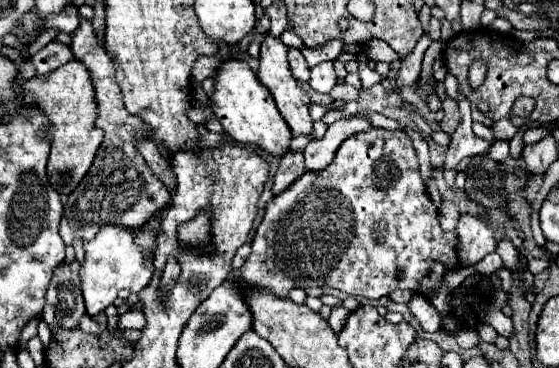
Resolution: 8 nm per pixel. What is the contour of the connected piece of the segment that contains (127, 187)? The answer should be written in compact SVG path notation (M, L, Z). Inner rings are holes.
M82 18L80 28L72 32L72 40L74 42L70 48L74 52L74 58L88 66L96 88L96 126L106 132L90 172L68 196L68 202L64 204L64 216L60 220L60 236L64 242L72 242L74 238L86 242L94 238L96 232L106 224L142 228L142 224L146 224L150 216L158 216L158 212L164 212L170 206L170 190L166 188L166 184L162 184L162 180L152 174L152 170L138 152L138 140L148 134L148 124L144 124L138 116L126 112L120 88L114 80L114 62L104 52L104 48L98 46L92 22Z

